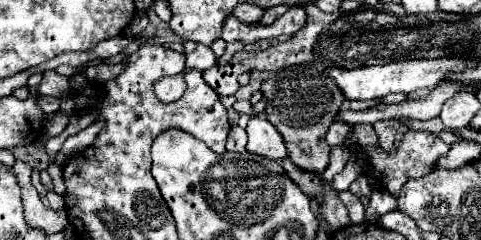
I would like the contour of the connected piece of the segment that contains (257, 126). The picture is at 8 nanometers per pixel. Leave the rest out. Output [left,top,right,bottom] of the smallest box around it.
[247,114,287,160]

